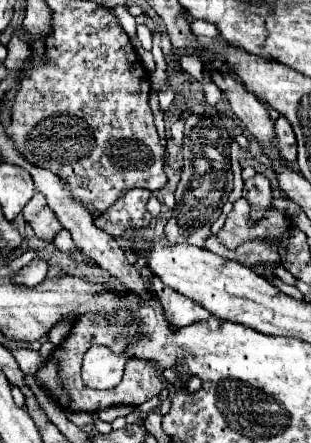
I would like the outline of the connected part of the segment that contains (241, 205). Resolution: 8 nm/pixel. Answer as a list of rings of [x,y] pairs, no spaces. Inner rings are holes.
[[[240,198],[234,202],[232,212],[226,218],[226,224],[218,232],[218,240],[228,248],[236,250],[244,242],[252,240],[264,240],[272,244],[288,244],[290,242],[290,218],[280,212],[278,208],[268,208],[264,218],[252,220],[250,218],[252,206],[246,198]]]

